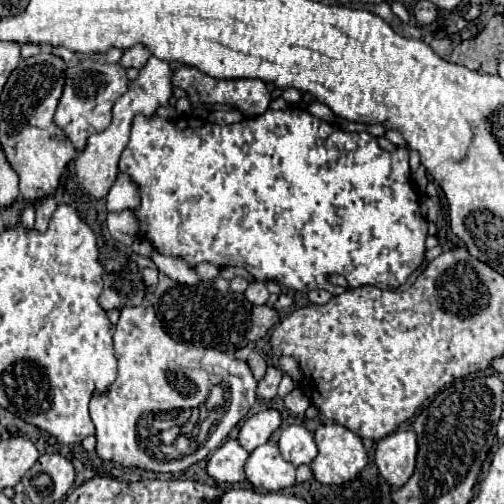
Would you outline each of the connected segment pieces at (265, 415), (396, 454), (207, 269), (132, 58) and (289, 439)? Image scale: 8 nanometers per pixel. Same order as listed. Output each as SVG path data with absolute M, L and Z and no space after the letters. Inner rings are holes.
M265 409L261 413L251 415L245 419L243 427L239 429L239 443L247 451L253 451L255 447L269 441L271 433L281 425L281 413L277 409Z
M395 431L377 443L375 465L381 477L395 489L403 487L413 475L417 459L417 435L413 431Z
M199 263L199 265L193 267L193 269L197 271L197 275L199 275L203 281L213 279L213 277L219 275L219 267L215 267L215 265L211 265L211 263Z
M133 45L129 51L125 51L125 55L121 57L119 65L123 65L125 69L129 69L129 67L141 69L147 63L149 57L151 57L151 51L145 45Z
M289 425L283 429L279 437L279 451L285 461L293 465L311 463L317 455L317 445L313 433L309 433L301 425Z

